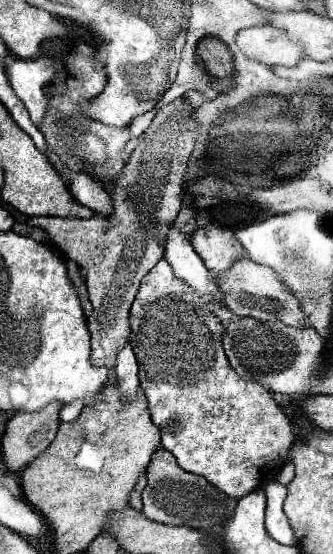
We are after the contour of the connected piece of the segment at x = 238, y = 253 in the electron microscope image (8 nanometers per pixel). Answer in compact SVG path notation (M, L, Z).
M207 225L193 233L191 243L195 251L201 255L205 265L211 273L221 275L223 271L229 271L235 261L243 259L245 251L241 243L235 239L235 235L229 229Z

